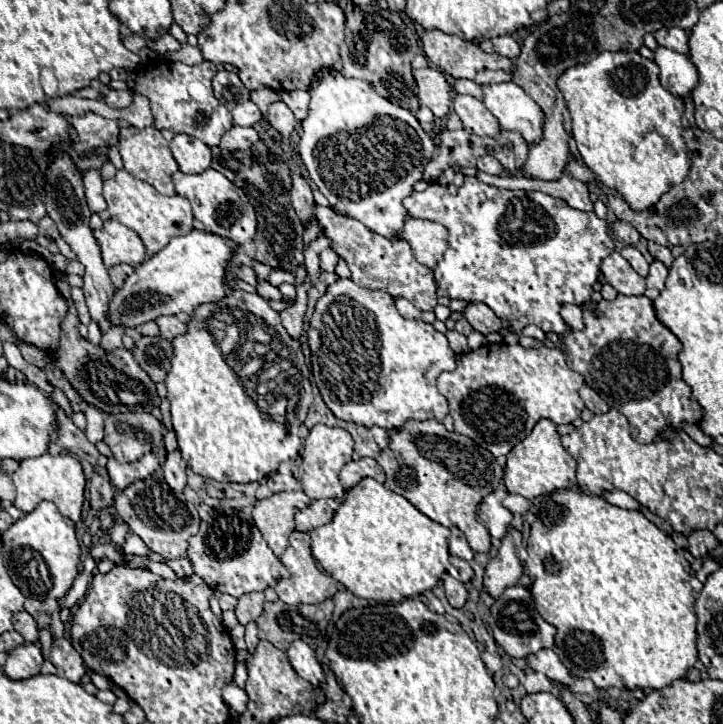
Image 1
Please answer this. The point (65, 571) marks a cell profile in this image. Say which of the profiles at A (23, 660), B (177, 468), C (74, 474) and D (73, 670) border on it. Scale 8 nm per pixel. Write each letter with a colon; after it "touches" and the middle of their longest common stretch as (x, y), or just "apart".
A: apart
B: apart
C: touches (55, 507)
D: apart

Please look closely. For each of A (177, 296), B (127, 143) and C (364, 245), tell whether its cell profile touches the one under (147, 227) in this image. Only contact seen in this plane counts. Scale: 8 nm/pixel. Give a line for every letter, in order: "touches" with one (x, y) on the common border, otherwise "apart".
A: touches (169, 241)
B: touches (147, 183)
C: apart

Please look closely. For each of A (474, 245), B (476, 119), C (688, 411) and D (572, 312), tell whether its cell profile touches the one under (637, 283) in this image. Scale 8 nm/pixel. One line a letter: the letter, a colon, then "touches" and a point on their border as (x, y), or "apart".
A: touches (603, 259)
B: apart
C: touches (631, 295)
D: apart

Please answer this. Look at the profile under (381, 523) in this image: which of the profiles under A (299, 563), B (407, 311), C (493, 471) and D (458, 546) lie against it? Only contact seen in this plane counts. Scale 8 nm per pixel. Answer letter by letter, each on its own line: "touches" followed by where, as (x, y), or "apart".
A: touches (318, 564)
B: apart
C: touches (415, 506)
D: touches (448, 541)

